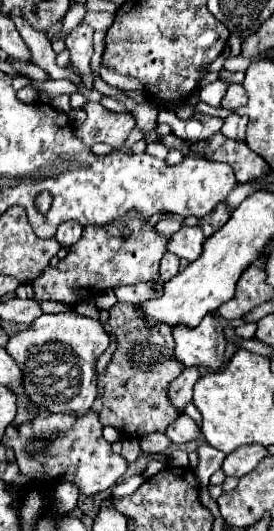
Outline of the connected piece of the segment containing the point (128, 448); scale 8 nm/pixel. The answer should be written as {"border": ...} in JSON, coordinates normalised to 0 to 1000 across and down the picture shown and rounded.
{"border":[[[456,825],[449,829],[449,847],[442,847],[442,859],[464,866],[464,870],[485,870],[500,866],[500,855],[507,855],[507,825]]]}

